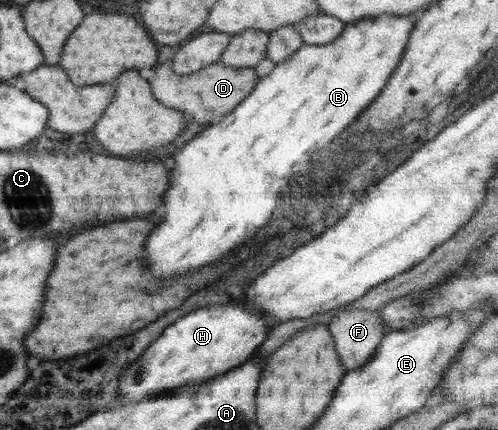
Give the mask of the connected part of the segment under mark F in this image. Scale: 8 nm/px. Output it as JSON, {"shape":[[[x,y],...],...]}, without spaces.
{"shape":[[[369,309],[343,311],[329,321],[328,329],[346,372],[364,366],[387,334],[383,319]]]}

